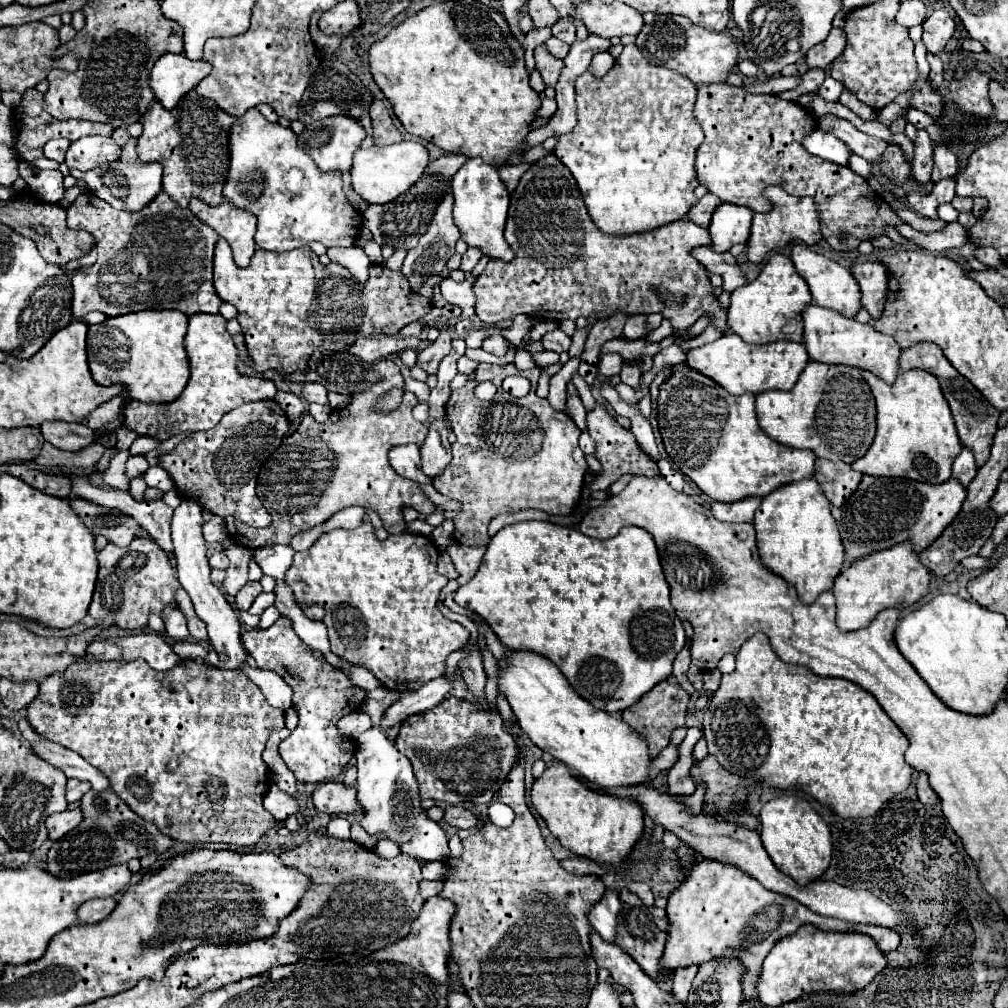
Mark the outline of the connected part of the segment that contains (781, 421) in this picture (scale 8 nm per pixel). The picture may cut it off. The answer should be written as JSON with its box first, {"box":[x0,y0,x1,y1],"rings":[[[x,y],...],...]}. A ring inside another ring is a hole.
{"box":[755,363,875,463],"rings":[[[807,363],[789,391],[763,391],[755,395],[755,411],[761,429],[775,441],[811,449],[817,457],[853,463],[863,457],[875,437],[875,399],[859,369],[847,365]]]}

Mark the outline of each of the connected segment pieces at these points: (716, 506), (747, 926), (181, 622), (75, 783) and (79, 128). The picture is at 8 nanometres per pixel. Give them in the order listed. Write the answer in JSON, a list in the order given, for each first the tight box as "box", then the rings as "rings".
[{"box":[711,497,761,523],"rings":[[[745,497],[743,501],[737,503],[719,503],[715,501],[711,505],[711,513],[719,521],[731,521],[731,523],[751,523],[753,513],[759,507],[761,499],[759,497]]]},{"box":[661,859,899,999],"rings":[[[703,859],[697,863],[685,881],[669,895],[667,903],[669,917],[669,939],[665,947],[665,955],[661,959],[665,969],[701,965],[713,957],[737,957],[743,961],[747,973],[743,981],[745,999],[755,999],[755,981],[761,971],[761,961],[771,951],[775,941],[795,933],[801,925],[815,925],[821,931],[837,931],[837,933],[863,933],[869,935],[881,951],[893,951],[899,945],[899,933],[895,931],[879,931],[879,927],[857,927],[839,919],[823,917],[799,901],[769,893],[757,879],[747,875],[735,865],[721,863],[717,859]]]},{"box":[163,607,189,641],"rings":[[[169,607],[163,611],[163,621],[165,621],[165,631],[167,631],[167,637],[175,639],[175,641],[185,641],[189,637],[189,631],[187,631],[187,621],[183,617],[183,613],[175,607]]]},{"box":[65,779,91,803],"rings":[[[67,779],[67,785],[65,785],[65,797],[67,797],[69,803],[79,801],[89,789],[91,789],[91,785],[85,783],[85,781],[79,781],[79,779]]]},{"box":[13,89,113,169],"rings":[[[29,89],[23,93],[23,101],[21,101],[21,107],[17,107],[14,110],[13,116],[17,127],[17,151],[19,155],[41,167],[41,169],[58,169],[60,163],[47,159],[43,155],[43,145],[49,141],[49,139],[59,139],[59,137],[65,137],[65,139],[79,139],[79,137],[85,137],[85,135],[111,135],[113,133],[113,127],[109,127],[107,123],[93,123],[93,121],[81,121],[81,119],[69,119],[69,121],[57,121],[53,119],[45,109],[43,109],[43,93],[39,93],[37,89]]]}]

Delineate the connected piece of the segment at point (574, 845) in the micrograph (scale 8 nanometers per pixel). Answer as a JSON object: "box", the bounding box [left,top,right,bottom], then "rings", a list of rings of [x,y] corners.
{"box":[531,761,643,865],"rings":[[[553,761],[551,767],[547,767],[539,779],[535,779],[531,803],[547,823],[547,829],[561,841],[565,849],[597,863],[619,865],[643,833],[643,811],[637,807],[637,803],[585,787],[585,783],[581,783],[581,779],[575,777],[561,761]]]}

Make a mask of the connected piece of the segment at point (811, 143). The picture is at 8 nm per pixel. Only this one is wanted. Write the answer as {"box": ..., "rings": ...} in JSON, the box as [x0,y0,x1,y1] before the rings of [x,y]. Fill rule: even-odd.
{"box":[803,129,849,165],"rings":[[[815,129],[813,133],[809,133],[803,141],[803,147],[807,151],[811,151],[813,155],[837,163],[837,165],[847,165],[849,163],[849,147],[845,143],[841,143],[841,139],[829,135],[827,131]]]}

